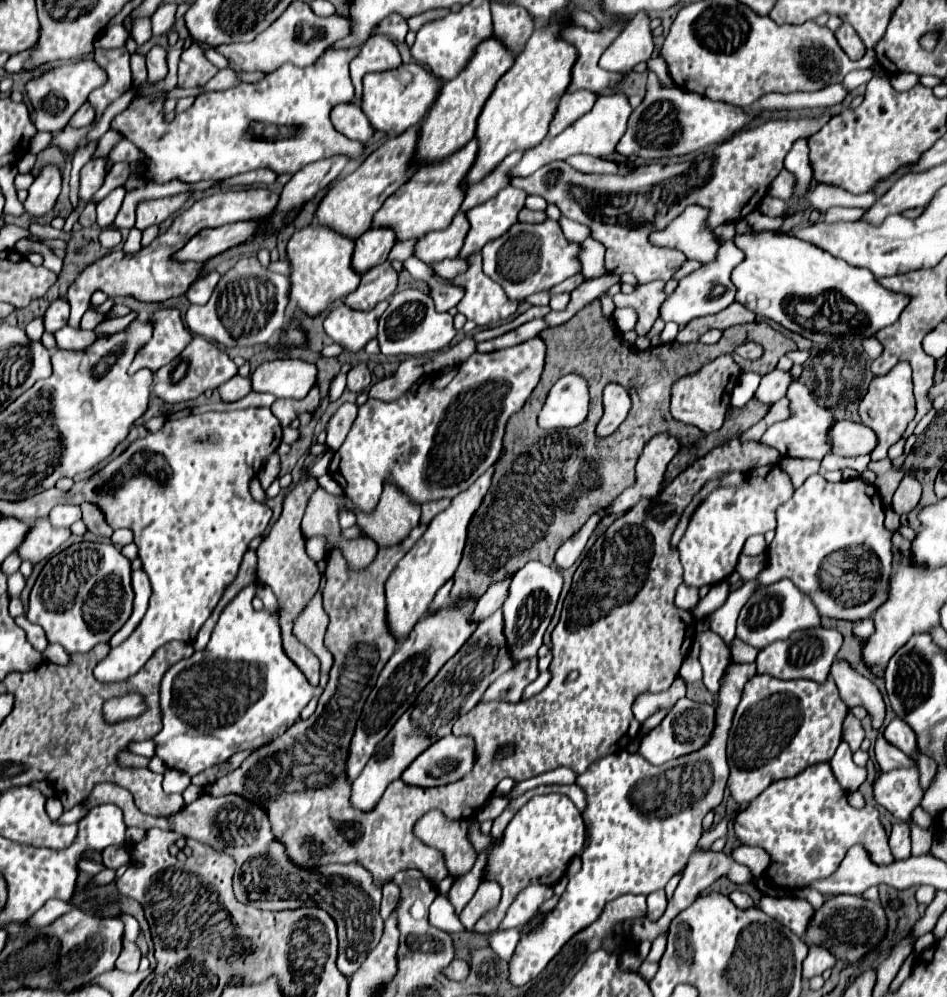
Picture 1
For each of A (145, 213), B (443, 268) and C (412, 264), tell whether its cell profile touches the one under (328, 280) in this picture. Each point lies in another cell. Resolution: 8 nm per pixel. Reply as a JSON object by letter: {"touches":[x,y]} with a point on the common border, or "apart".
{"A":"apart","B":"apart","C":"apart"}

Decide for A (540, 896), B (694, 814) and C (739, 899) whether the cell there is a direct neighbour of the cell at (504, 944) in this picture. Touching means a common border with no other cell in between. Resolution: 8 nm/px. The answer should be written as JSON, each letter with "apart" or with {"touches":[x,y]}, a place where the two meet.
{"A":{"touches":[512,927]},"B":{"touches":[514,949]},"C":"apart"}

